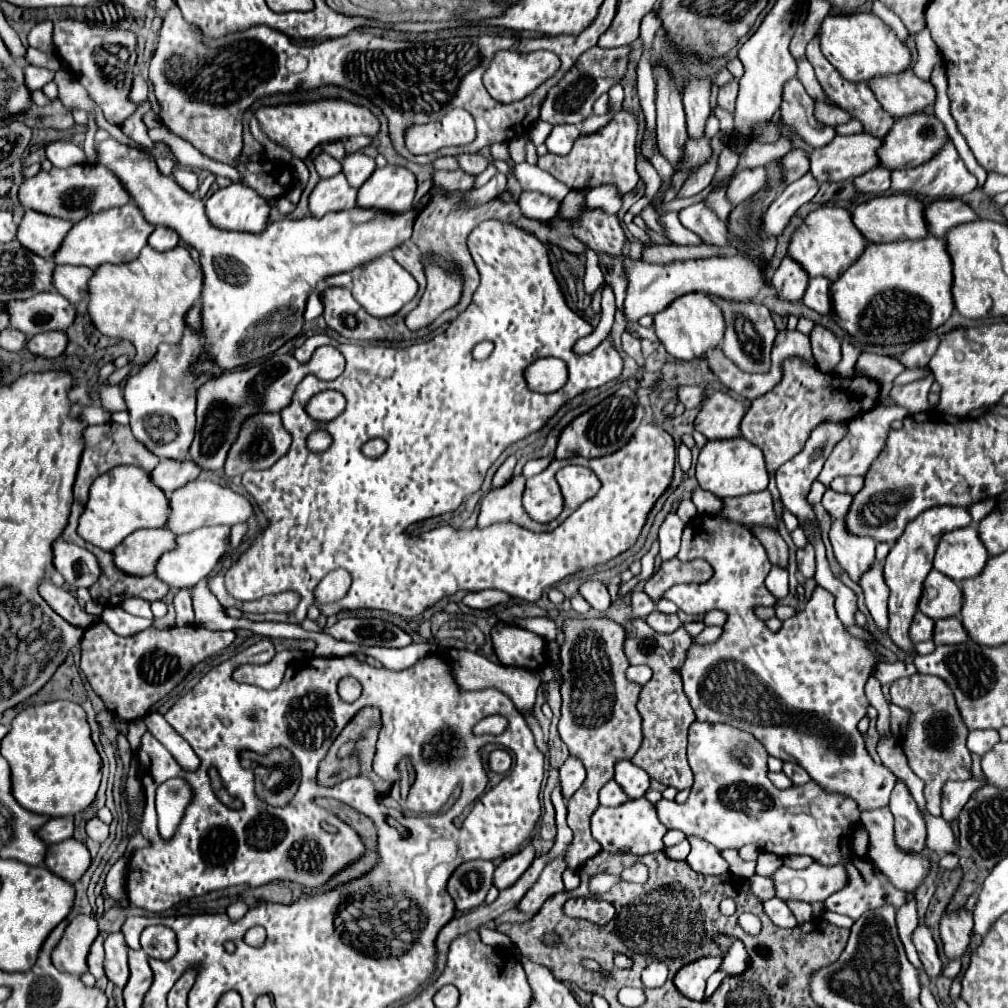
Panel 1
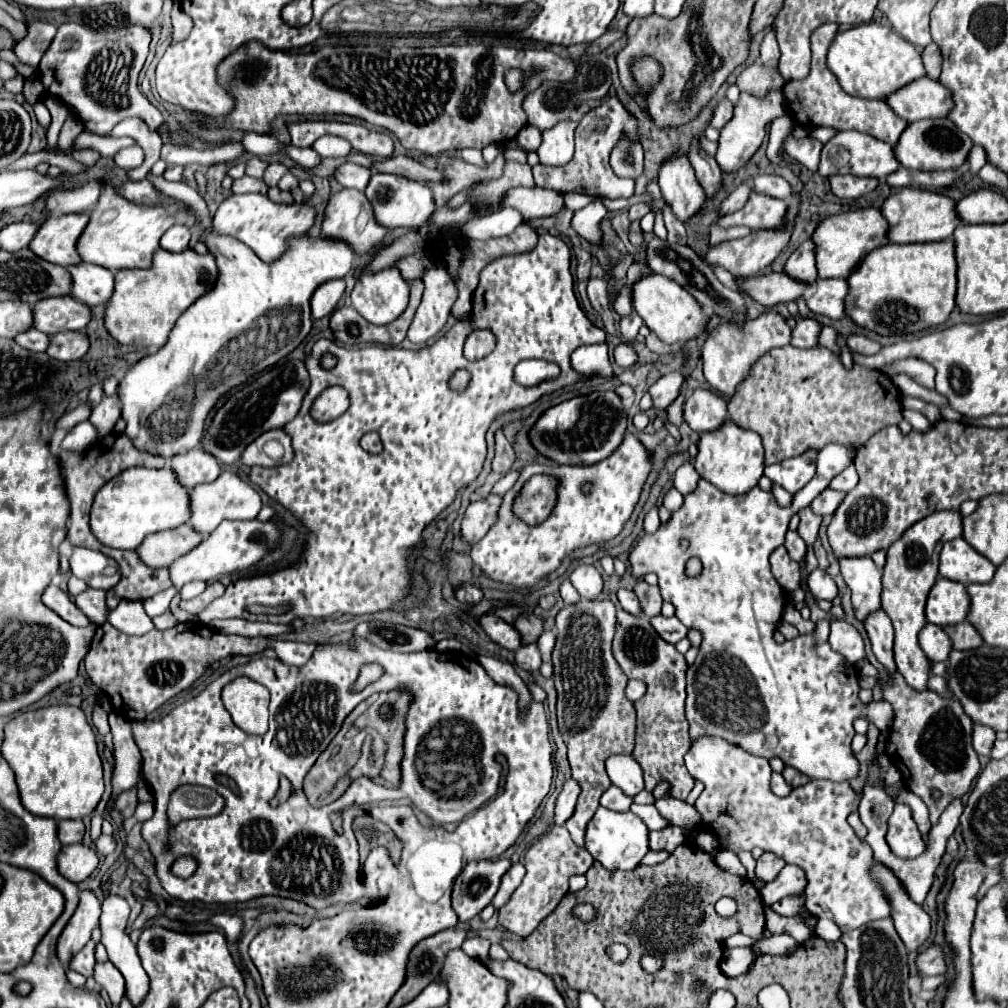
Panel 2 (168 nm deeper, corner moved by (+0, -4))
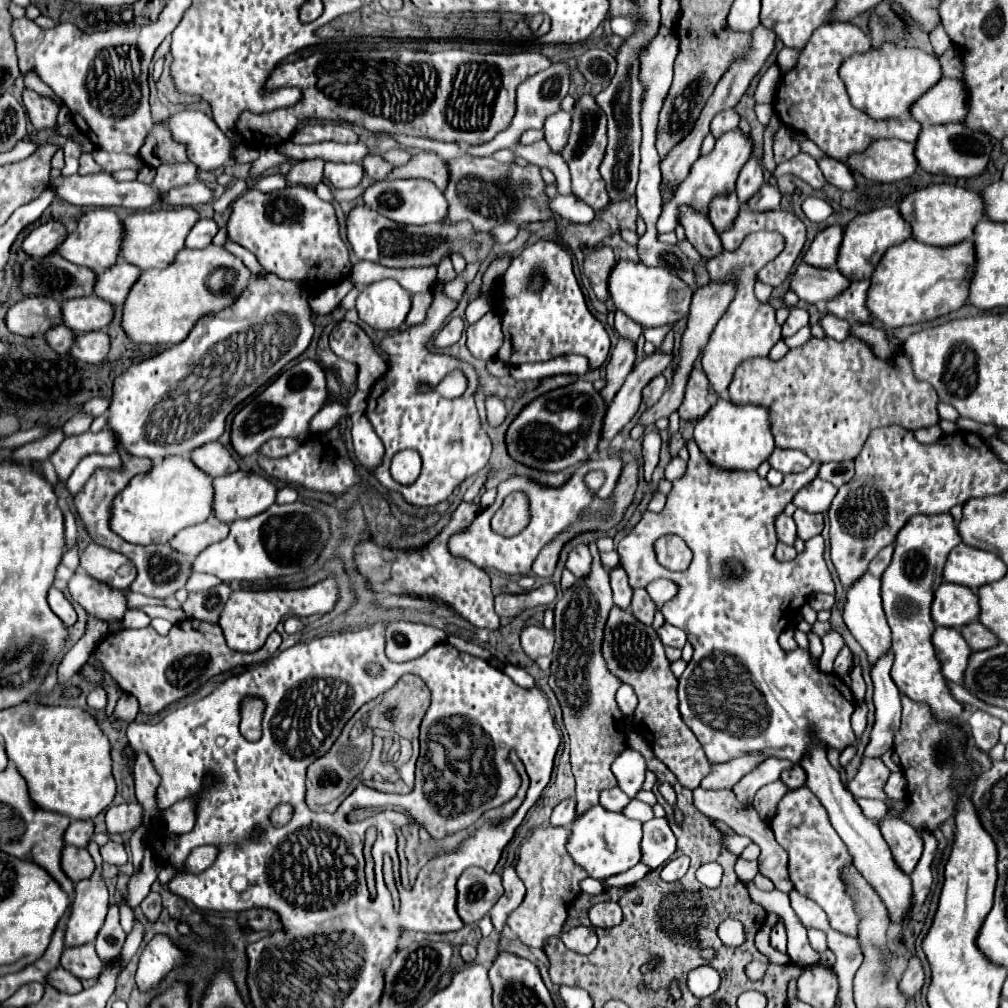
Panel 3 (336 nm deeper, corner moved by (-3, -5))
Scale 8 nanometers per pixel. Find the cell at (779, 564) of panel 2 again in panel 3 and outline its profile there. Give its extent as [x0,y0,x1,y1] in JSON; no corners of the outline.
[775,542,797,562]

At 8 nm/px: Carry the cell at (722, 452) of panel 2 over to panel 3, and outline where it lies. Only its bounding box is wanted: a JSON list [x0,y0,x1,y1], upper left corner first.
[695,398,775,472]

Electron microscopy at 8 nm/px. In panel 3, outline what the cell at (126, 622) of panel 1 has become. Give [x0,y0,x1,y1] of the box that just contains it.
[123,610,151,628]

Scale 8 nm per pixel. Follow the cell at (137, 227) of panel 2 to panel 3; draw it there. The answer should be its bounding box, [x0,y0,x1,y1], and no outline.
[119,206,199,270]

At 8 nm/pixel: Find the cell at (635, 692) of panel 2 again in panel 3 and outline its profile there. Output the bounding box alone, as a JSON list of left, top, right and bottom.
[617,684,637,716]

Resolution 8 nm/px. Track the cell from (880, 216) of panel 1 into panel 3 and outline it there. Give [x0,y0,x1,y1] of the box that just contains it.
[899,184,983,246]

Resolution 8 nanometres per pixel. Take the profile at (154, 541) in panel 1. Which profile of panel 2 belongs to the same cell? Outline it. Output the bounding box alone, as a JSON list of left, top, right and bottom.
[136,523,204,567]

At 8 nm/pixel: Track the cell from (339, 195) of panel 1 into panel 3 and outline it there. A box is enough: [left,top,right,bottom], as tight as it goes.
[347,206,493,268]

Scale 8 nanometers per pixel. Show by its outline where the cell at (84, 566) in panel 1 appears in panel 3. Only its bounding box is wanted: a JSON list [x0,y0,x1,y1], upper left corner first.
[81,544,137,590]

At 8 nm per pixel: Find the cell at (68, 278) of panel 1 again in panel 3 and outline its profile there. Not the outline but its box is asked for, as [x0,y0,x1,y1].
[93,262,141,306]

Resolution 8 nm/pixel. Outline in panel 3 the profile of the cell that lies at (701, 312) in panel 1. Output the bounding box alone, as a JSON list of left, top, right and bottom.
[609,260,691,328]

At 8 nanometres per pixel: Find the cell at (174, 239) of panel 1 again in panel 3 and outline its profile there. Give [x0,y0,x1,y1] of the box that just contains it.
[185,220,217,248]

